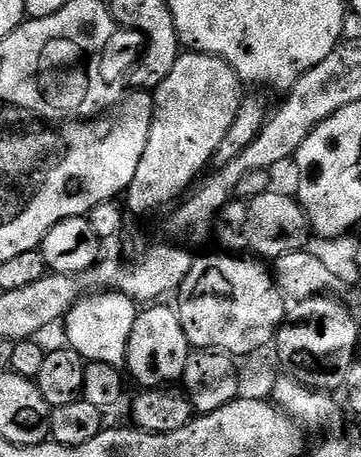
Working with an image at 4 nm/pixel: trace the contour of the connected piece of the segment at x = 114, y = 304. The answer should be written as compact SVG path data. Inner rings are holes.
M115 290L92 292L78 298L68 312L66 345L76 350L82 358L101 364L113 364L113 368L123 370L127 364L127 345L133 336L133 324L137 320L140 307L129 296Z

